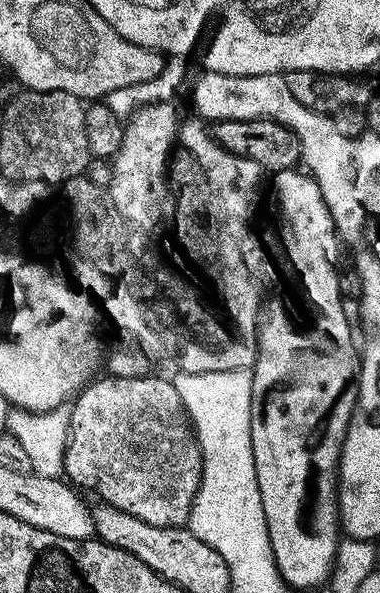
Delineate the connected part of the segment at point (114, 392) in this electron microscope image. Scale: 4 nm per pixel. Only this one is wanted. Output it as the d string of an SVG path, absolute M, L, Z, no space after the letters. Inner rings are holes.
M147 373L140 377L102 375L91 380L90 384L73 398L68 410L70 413L70 432L67 435L66 450L63 453L62 473L71 486L77 487L79 490L87 489L88 492L95 493L99 497L97 500L101 504L111 505L112 508L124 511L138 519L143 519L143 521L151 523L153 526L180 527L189 520L191 504L194 502L195 493L199 487L199 479L202 477L202 453L199 451L193 426L188 425L184 401L172 382L164 377L153 375L153 373Z

